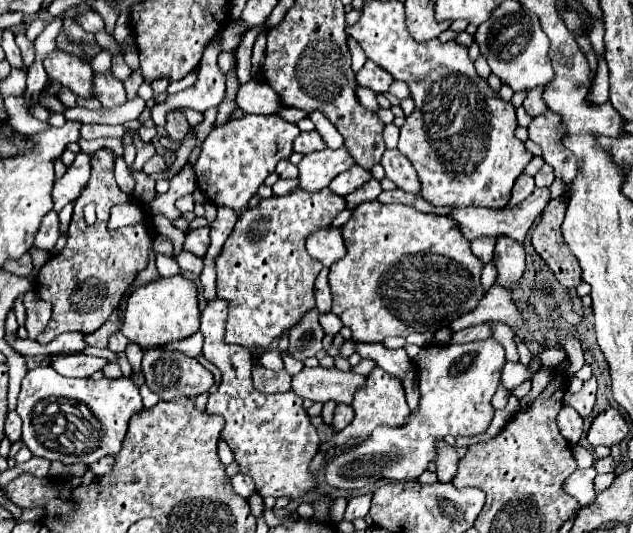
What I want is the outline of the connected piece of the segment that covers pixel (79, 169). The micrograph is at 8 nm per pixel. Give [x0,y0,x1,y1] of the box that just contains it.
[53,153,91,211]

